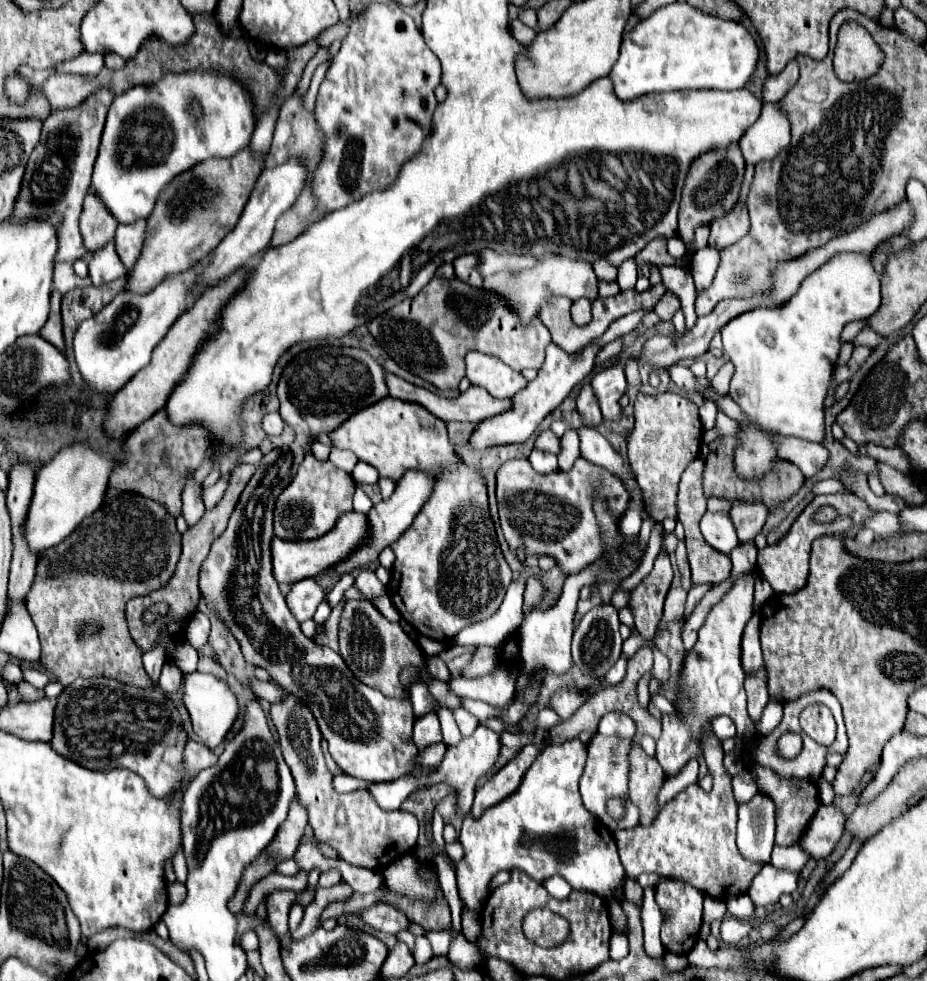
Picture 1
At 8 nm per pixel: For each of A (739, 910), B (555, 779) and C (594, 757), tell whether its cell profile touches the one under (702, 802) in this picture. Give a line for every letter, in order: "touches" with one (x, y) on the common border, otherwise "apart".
A: touches (735, 896)
B: touches (619, 857)
C: touches (626, 828)

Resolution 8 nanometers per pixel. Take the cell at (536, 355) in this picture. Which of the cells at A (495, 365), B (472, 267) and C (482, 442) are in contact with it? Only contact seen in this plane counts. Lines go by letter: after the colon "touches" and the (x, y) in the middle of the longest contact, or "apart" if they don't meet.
A: touches (488, 354)
B: touches (500, 294)
C: touches (544, 356)

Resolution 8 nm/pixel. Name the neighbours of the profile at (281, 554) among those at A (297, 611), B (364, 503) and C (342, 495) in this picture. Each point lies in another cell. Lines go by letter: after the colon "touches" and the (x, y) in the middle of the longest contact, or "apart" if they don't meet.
A: touches (302, 579)
B: touches (359, 512)
C: touches (315, 538)

